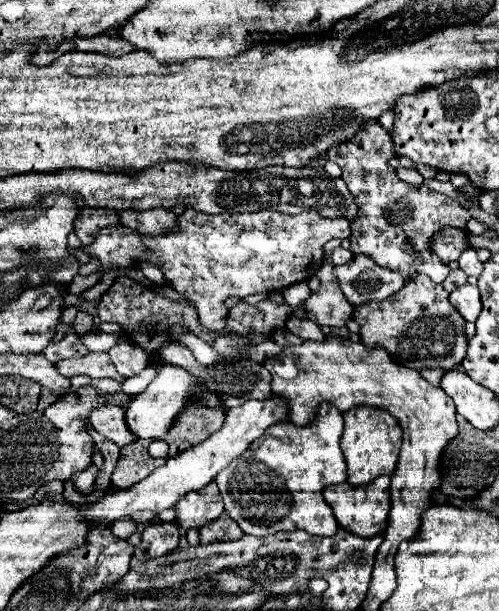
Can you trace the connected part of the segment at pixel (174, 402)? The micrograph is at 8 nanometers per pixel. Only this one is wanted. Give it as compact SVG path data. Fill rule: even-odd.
M165 365L165 367L159 369L159 373L151 381L151 385L141 395L133 395L131 401L125 405L127 427L131 429L131 433L137 439L161 439L161 437L165 437L165 433L173 425L173 421L179 415L179 411L185 409L185 403L189 401L189 391L191 389L199 389L199 397L201 397L201 401L205 405L221 407L219 397L215 393L207 391L207 387L205 387L205 383L201 379L197 379L195 375L191 375L189 371L185 371L181 367Z

